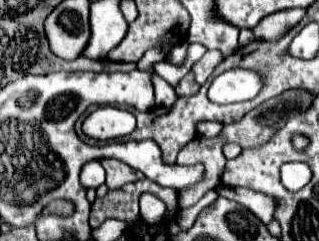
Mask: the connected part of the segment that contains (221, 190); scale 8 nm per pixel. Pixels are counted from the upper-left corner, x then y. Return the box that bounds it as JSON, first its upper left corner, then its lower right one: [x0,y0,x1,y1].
[215,185,275,225]

